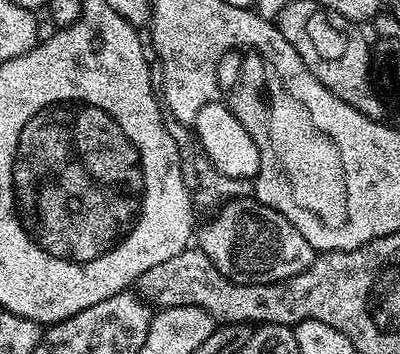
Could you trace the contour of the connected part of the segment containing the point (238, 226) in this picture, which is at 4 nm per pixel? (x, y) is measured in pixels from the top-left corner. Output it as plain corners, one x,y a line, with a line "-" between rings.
238,196
224,202
210,216
212,218
204,224
203,231
202,226
198,231
198,249
203,250
222,274
234,282
283,282
287,278
304,274
317,257
316,250
301,236
301,232
297,232
297,228
293,228
293,224
289,224
289,220
285,220
281,212
264,206
258,200
254,204
239,204

